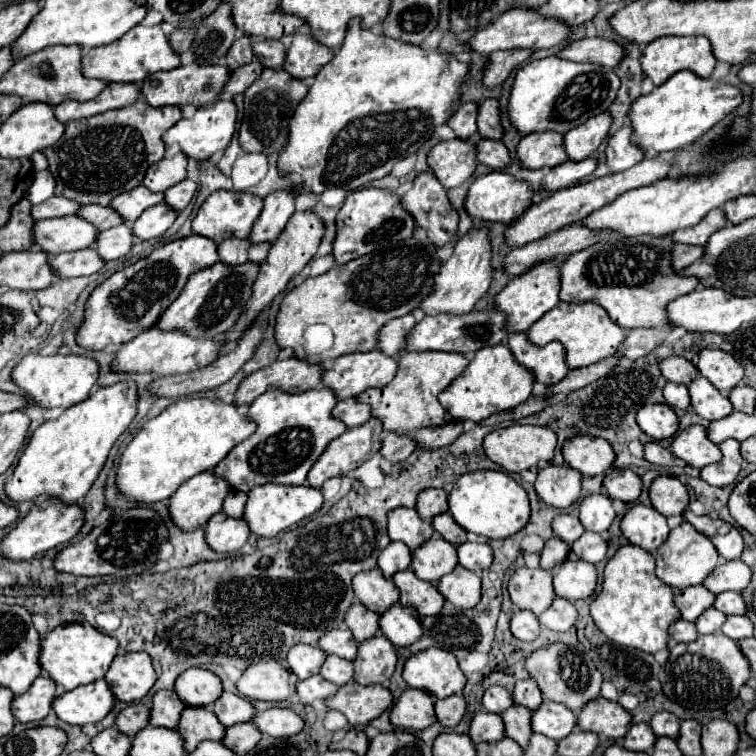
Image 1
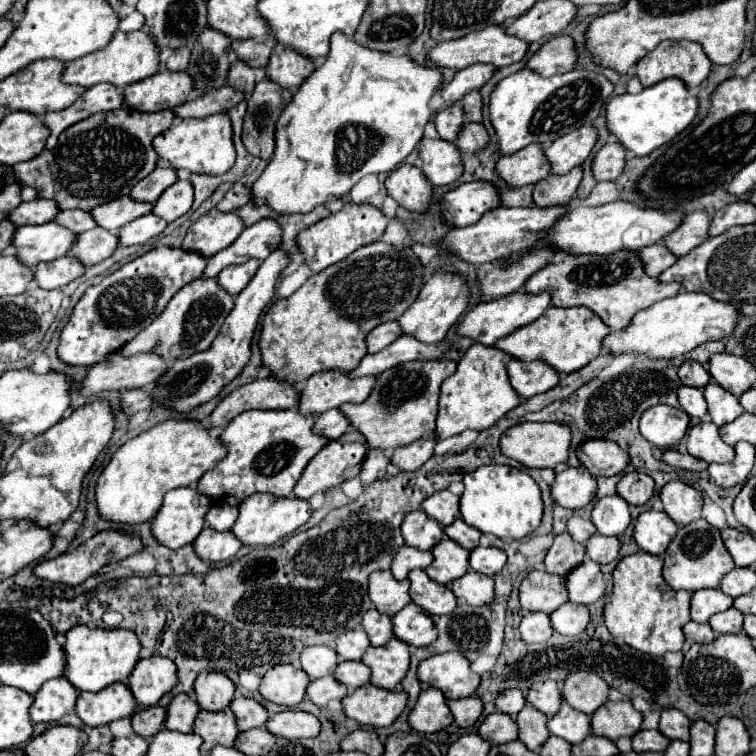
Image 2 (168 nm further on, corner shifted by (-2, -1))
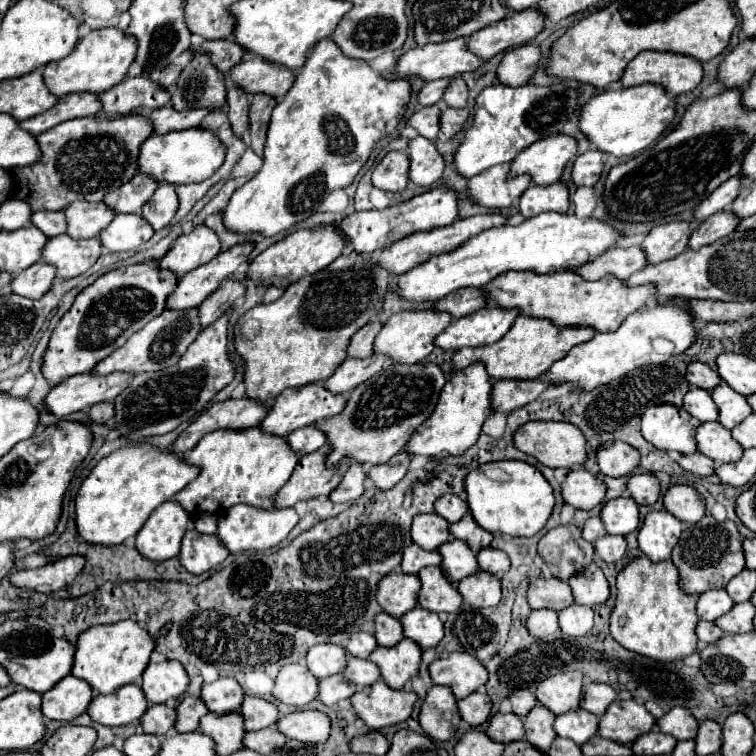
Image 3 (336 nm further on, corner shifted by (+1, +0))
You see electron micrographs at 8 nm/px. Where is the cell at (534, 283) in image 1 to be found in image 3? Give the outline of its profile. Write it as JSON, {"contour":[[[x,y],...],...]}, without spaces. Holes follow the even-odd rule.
{"contour":[[[480,308],[474,314],[468,314],[460,320],[452,320],[446,330],[442,330],[434,346],[442,350],[460,350],[466,346],[488,346],[498,342],[512,326],[516,310],[504,308]]]}

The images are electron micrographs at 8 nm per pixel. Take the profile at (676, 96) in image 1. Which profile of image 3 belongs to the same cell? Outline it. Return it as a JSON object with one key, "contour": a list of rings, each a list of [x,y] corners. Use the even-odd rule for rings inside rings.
{"contour":[[[640,84],[622,90],[606,90],[590,98],[578,118],[580,132],[588,142],[606,154],[616,158],[632,158],[652,146],[674,118],[674,98],[656,84]]]}

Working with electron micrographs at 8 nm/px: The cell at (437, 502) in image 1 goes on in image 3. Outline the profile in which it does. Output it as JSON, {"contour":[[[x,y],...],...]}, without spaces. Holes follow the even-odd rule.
{"contour":[[[456,494],[440,496],[434,506],[436,506],[436,514],[446,518],[450,524],[458,522],[468,512],[468,504],[464,500],[460,500]]]}

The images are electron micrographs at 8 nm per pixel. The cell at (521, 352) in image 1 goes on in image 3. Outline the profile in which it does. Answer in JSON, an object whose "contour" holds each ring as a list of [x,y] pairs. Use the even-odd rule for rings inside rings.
{"contour":[[[504,380],[496,382],[492,388],[492,410],[510,414],[516,408],[526,406],[536,400],[548,388],[542,380]]]}

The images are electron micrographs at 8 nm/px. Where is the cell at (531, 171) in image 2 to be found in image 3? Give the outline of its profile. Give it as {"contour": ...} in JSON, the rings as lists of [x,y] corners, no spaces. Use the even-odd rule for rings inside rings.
{"contour":[[[500,164],[478,174],[476,178],[470,178],[466,184],[468,198],[474,204],[490,210],[512,206],[520,198],[520,194],[530,186],[530,178],[520,176],[520,178],[508,180],[506,178],[508,170],[510,170],[510,164]]]}

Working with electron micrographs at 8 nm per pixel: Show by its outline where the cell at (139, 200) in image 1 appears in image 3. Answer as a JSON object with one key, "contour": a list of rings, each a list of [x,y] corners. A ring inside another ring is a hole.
{"contour":[[[70,202],[64,210],[68,236],[76,240],[96,238],[114,218],[114,212],[104,202]]]}

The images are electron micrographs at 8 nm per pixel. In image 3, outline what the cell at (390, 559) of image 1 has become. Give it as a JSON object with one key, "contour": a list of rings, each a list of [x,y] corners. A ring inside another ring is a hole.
{"contour":[[[410,544],[404,550],[402,572],[406,572],[406,574],[418,574],[426,566],[440,566],[440,562],[442,562],[442,558],[440,558],[438,550],[430,552],[430,550],[420,548],[418,544]]]}

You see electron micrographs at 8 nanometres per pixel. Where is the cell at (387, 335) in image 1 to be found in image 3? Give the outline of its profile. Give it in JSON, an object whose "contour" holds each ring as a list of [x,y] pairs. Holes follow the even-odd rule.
{"contour":[[[368,322],[368,326],[362,326],[362,330],[358,330],[352,338],[350,338],[350,346],[348,346],[348,358],[368,358],[372,356],[372,342],[376,338],[376,334],[380,332],[382,324],[380,322]]]}

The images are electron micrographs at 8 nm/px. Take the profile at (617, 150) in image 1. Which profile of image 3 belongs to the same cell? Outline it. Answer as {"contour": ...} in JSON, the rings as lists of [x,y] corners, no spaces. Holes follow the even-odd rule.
{"contour":[[[588,150],[572,164],[572,182],[576,186],[594,186],[602,174],[600,150]]]}

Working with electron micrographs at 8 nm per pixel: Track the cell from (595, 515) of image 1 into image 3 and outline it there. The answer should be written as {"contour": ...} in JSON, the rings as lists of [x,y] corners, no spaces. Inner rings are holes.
{"contour":[[[618,498],[604,504],[600,518],[606,526],[608,534],[620,534],[626,536],[634,532],[640,524],[640,512],[638,504],[632,498]]]}

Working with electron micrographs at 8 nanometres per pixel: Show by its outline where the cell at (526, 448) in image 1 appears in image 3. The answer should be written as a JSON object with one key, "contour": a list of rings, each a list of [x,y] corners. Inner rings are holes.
{"contour":[[[564,420],[562,422],[526,422],[514,434],[514,444],[518,450],[532,454],[544,466],[550,466],[550,468],[574,468],[574,466],[582,466],[588,460],[584,434],[580,432],[578,426],[572,426],[570,422],[564,422]]]}

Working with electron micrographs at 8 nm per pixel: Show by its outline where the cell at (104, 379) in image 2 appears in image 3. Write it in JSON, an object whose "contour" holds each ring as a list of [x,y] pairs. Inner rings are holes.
{"contour":[[[114,372],[108,376],[78,374],[54,386],[44,398],[44,406],[56,418],[66,418],[74,412],[86,410],[98,402],[112,402],[130,382],[128,374]]]}

